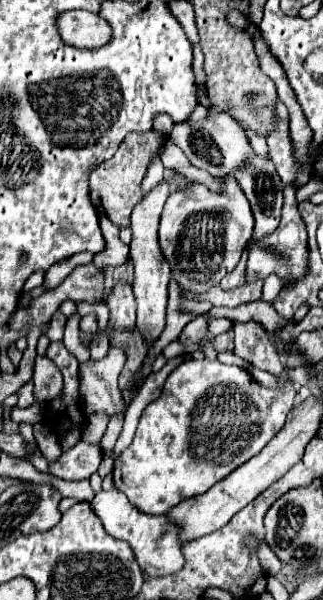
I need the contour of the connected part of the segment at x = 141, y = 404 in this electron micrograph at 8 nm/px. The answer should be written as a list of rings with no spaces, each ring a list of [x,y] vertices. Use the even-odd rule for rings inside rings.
[[[176,357],[176,359],[168,361],[168,363],[164,365],[164,369],[160,369],[158,373],[150,373],[150,375],[148,375],[148,379],[144,381],[144,385],[140,387],[138,395],[134,397],[134,401],[130,403],[130,407],[128,407],[128,411],[126,411],[124,429],[122,429],[122,433],[120,433],[118,441],[116,441],[114,457],[112,457],[112,459],[116,459],[116,457],[118,457],[118,455],[120,455],[120,453],[122,453],[122,451],[132,443],[132,439],[134,439],[134,431],[136,431],[136,425],[138,425],[138,419],[140,419],[142,411],[146,409],[146,405],[148,405],[148,403],[152,403],[154,399],[158,399],[158,397],[160,397],[166,377],[168,377],[168,375],[170,375],[170,371],[172,371],[172,369],[176,369],[182,361],[184,361],[184,357]]]

